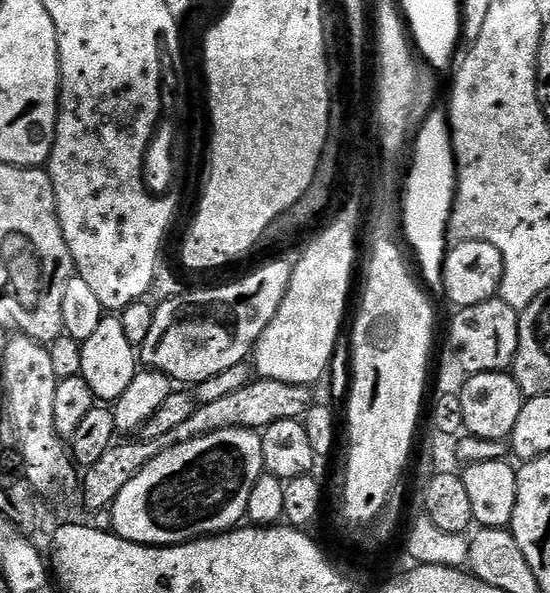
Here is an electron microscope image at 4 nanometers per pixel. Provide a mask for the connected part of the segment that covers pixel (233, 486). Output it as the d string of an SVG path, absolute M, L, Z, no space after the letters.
M230 427L229 429L214 431L208 435L202 435L193 441L185 441L181 445L173 445L173 449L165 449L165 453L153 457L153 461L149 461L149 465L145 465L145 469L141 469L141 473L137 473L137 477L133 477L133 481L129 481L129 485L125 485L125 489L121 489L121 493L111 504L114 534L127 539L130 543L144 543L147 547L175 547L178 543L189 543L193 539L201 539L208 535L222 535L224 531L230 531L240 526L247 514L249 493L253 489L253 485L257 485L259 478L265 474L263 454L261 453L262 440L263 436L260 432L240 431L238 427Z

